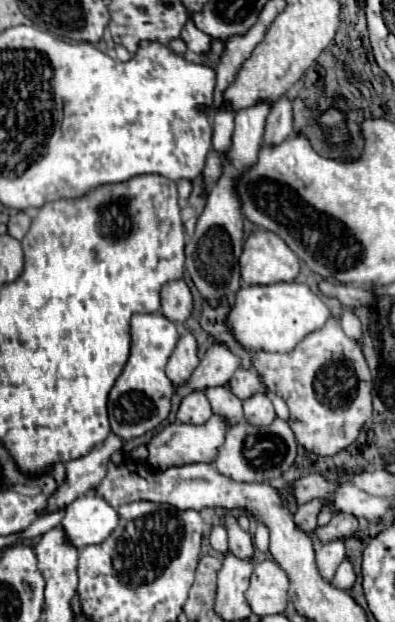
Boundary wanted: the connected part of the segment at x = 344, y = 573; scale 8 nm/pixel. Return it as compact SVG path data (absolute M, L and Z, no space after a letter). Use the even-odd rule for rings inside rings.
M346 557L346 559L340 563L340 567L338 567L338 571L336 571L334 579L332 579L332 585L334 585L336 589L342 589L342 591L350 591L350 589L354 587L354 583L356 583L354 565L352 565L352 561Z

